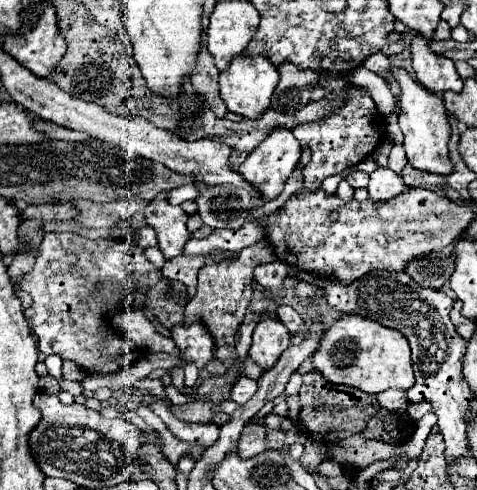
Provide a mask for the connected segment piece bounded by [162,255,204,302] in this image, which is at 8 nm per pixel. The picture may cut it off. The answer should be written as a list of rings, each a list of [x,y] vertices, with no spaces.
[[[178,255],[174,259],[168,259],[166,265],[162,267],[162,273],[170,281],[182,281],[186,285],[189,302],[196,294],[197,273],[200,265],[204,265],[204,257],[188,257],[188,255]]]

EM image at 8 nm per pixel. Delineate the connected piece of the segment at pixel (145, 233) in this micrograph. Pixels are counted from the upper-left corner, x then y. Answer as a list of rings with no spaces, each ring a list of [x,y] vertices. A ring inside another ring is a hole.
[[[145,225],[135,232],[134,240],[141,247],[147,248],[157,244],[156,232],[150,226]]]

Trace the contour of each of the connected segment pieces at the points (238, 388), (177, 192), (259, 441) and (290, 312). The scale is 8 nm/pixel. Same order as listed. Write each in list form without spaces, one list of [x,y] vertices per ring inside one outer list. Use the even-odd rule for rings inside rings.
[[[238,377],[236,385],[232,387],[232,399],[240,405],[244,405],[258,389],[258,381],[256,379],[250,379],[250,377]]]
[[[188,183],[182,187],[176,187],[170,191],[170,201],[174,205],[180,205],[184,201],[194,201],[200,195],[200,191],[196,191],[196,183]]]
[[[248,425],[244,435],[240,437],[238,455],[240,457],[254,457],[266,449],[266,427],[264,425]]]
[[[280,305],[280,307],[278,307],[278,319],[288,327],[288,331],[290,331],[292,335],[300,333],[302,327],[304,327],[304,321],[302,321],[300,313],[298,313],[294,307],[290,307],[290,305]]]

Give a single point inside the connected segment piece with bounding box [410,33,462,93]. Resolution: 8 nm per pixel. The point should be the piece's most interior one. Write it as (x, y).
(436, 72)

